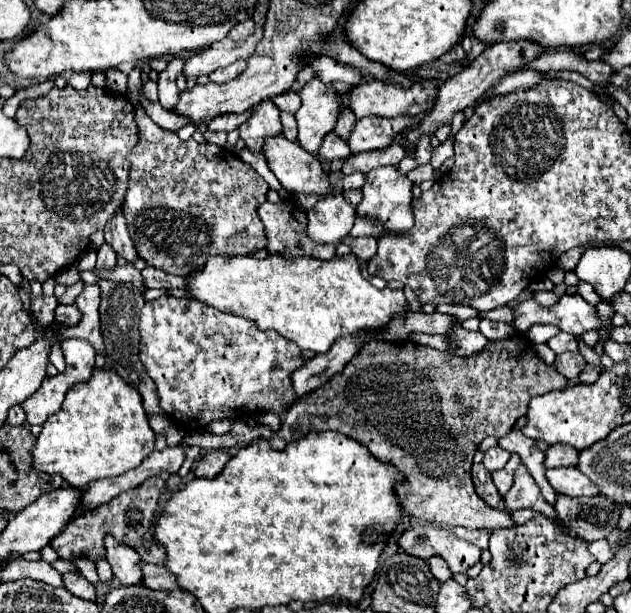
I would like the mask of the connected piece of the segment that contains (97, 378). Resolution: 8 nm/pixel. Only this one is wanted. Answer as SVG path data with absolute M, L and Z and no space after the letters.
M93 370L89 382L75 384L63 402L63 408L57 414L51 414L41 426L41 434L31 450L31 468L45 474L59 474L71 488L85 488L93 480L121 476L127 470L137 468L155 446L155 432L147 424L145 408L141 404L141 394L127 386L117 374L109 370Z

